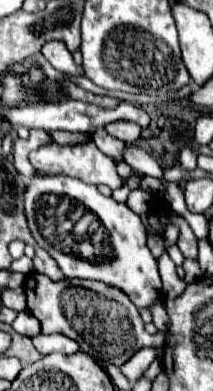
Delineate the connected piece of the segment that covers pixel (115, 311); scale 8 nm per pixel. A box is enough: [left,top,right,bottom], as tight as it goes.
[25,273,165,365]

